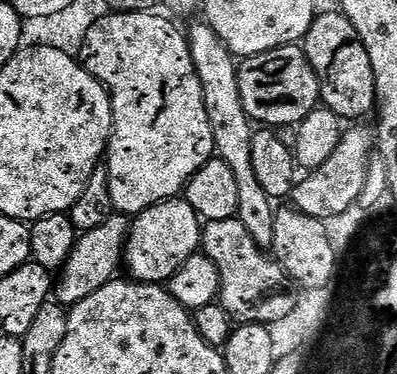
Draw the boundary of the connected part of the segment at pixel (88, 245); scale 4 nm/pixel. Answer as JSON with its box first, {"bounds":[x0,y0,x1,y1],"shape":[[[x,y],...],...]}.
{"bounds":[56,213,131,309],"shape":[[[115,213],[108,217],[108,221],[104,221],[104,225],[79,234],[68,261],[56,275],[57,302],[67,309],[75,307],[80,301],[84,301],[84,297],[92,297],[96,289],[114,282],[124,263],[131,222],[131,216]]]}

